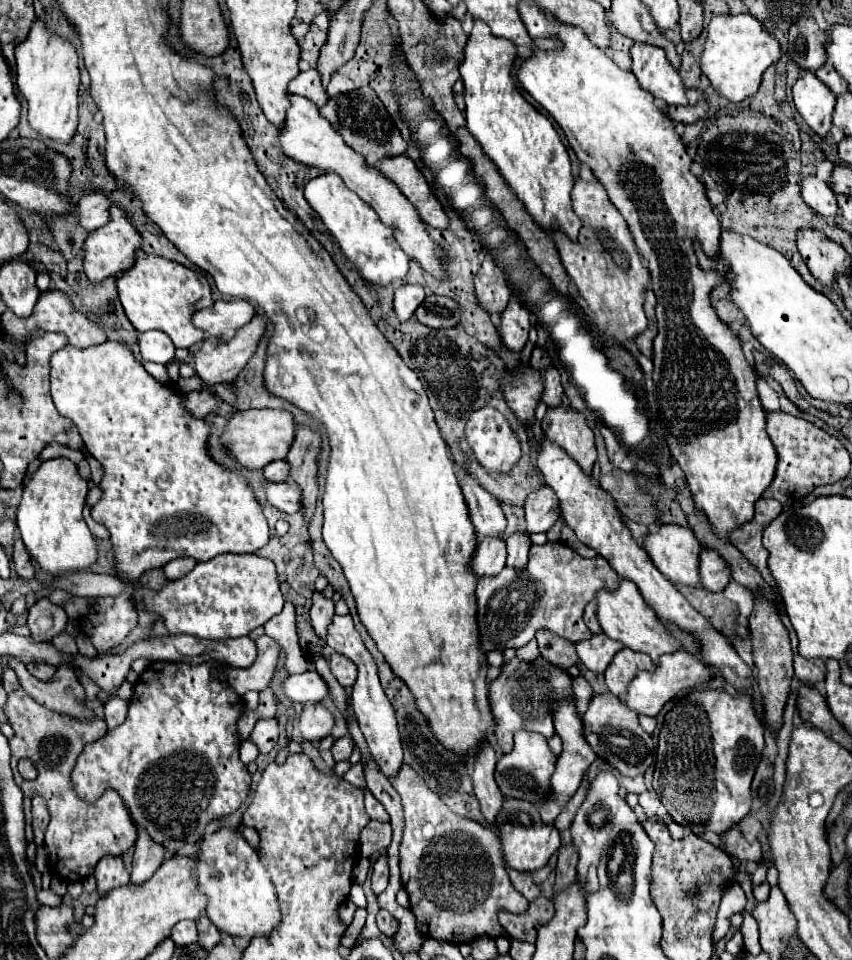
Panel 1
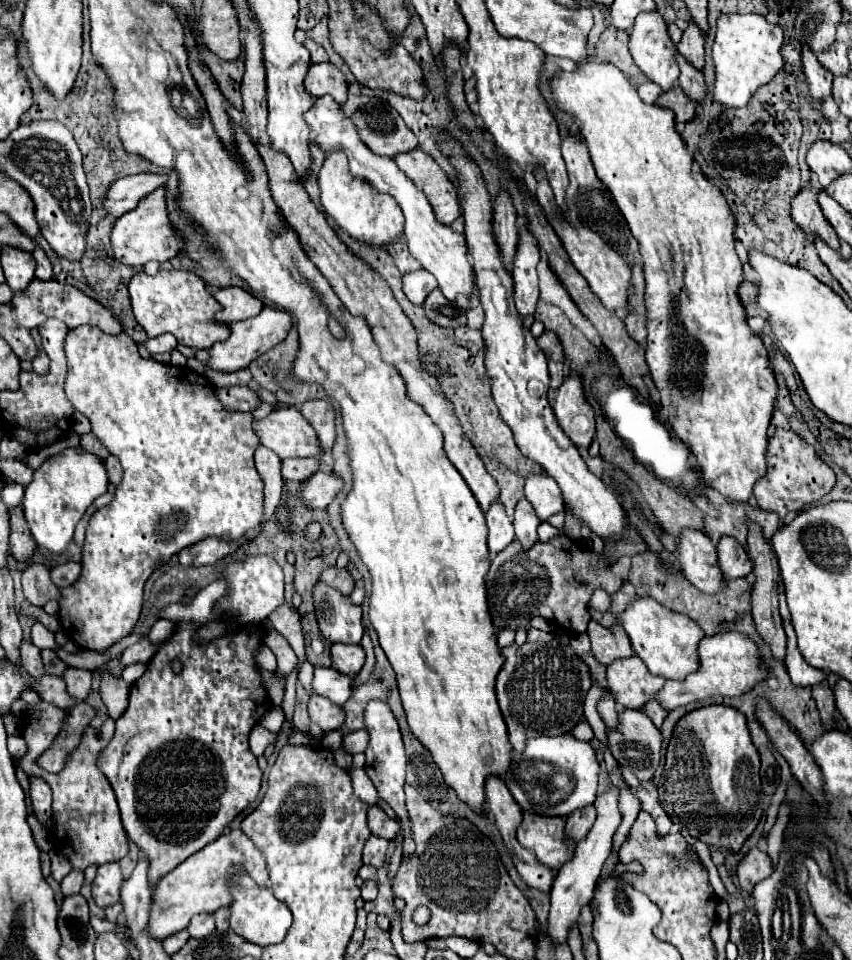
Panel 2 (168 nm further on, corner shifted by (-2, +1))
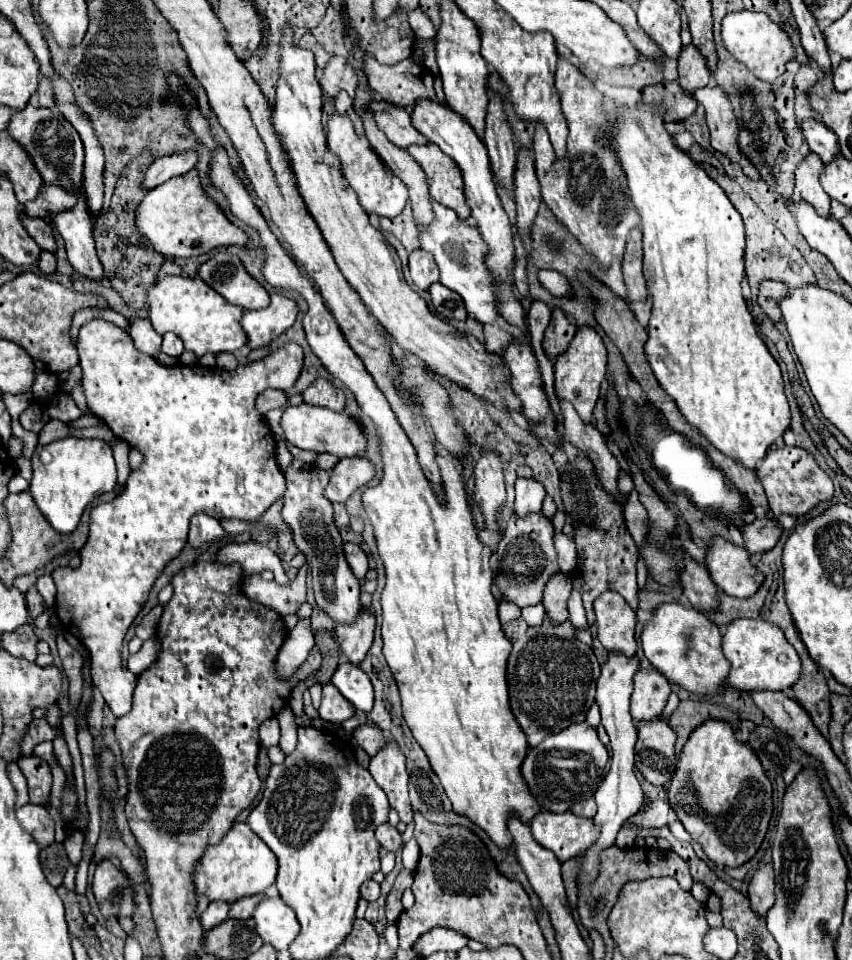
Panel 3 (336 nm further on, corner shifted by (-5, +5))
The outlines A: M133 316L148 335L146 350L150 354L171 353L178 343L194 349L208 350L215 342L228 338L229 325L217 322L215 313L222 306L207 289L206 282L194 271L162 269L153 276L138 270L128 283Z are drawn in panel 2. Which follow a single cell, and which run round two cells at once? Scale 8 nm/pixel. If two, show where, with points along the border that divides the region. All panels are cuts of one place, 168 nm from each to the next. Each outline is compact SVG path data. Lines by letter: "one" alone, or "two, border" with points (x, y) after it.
A: two, border (148, 337), (168, 332), (179, 342)

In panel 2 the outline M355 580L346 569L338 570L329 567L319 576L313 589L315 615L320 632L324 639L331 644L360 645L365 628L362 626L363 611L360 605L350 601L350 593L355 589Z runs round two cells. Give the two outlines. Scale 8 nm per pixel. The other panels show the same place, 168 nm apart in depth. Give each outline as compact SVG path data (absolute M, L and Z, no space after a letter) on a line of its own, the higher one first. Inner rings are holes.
M329 567L319 576L319 582L336 588L343 596L350 596L355 589L355 580L346 569L338 570L335 567Z
M316 581L313 589L315 615L320 632L324 639L331 644L354 644L360 645L365 628L362 626L363 611L360 605L350 601L349 596L343 596L341 592Z

